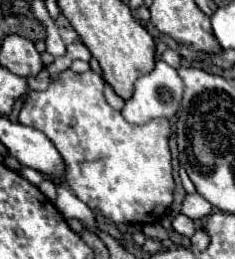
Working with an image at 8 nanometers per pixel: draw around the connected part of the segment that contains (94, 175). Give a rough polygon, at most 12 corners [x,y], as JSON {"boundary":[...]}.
{"boundary":[[95,71],[27,91],[65,183],[109,223],[173,203],[171,123],[131,125]]}

